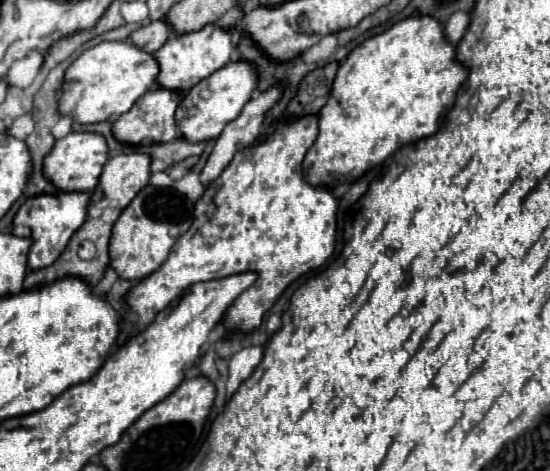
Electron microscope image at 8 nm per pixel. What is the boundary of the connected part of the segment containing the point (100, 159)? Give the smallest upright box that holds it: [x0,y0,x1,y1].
[47,133,109,191]

